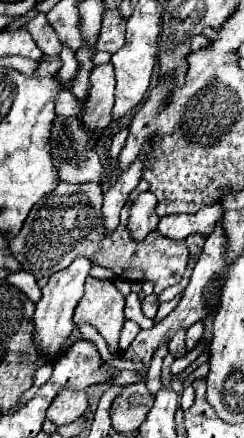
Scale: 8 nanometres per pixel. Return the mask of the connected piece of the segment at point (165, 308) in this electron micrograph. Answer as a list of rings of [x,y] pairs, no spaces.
[[[178,294],[171,301],[160,303],[160,306],[158,308],[158,311],[153,321],[157,323],[161,321],[163,318],[165,318],[166,316],[168,316],[171,313],[171,311],[175,308],[175,306],[177,306],[179,300],[181,300],[181,296],[182,294]]]

